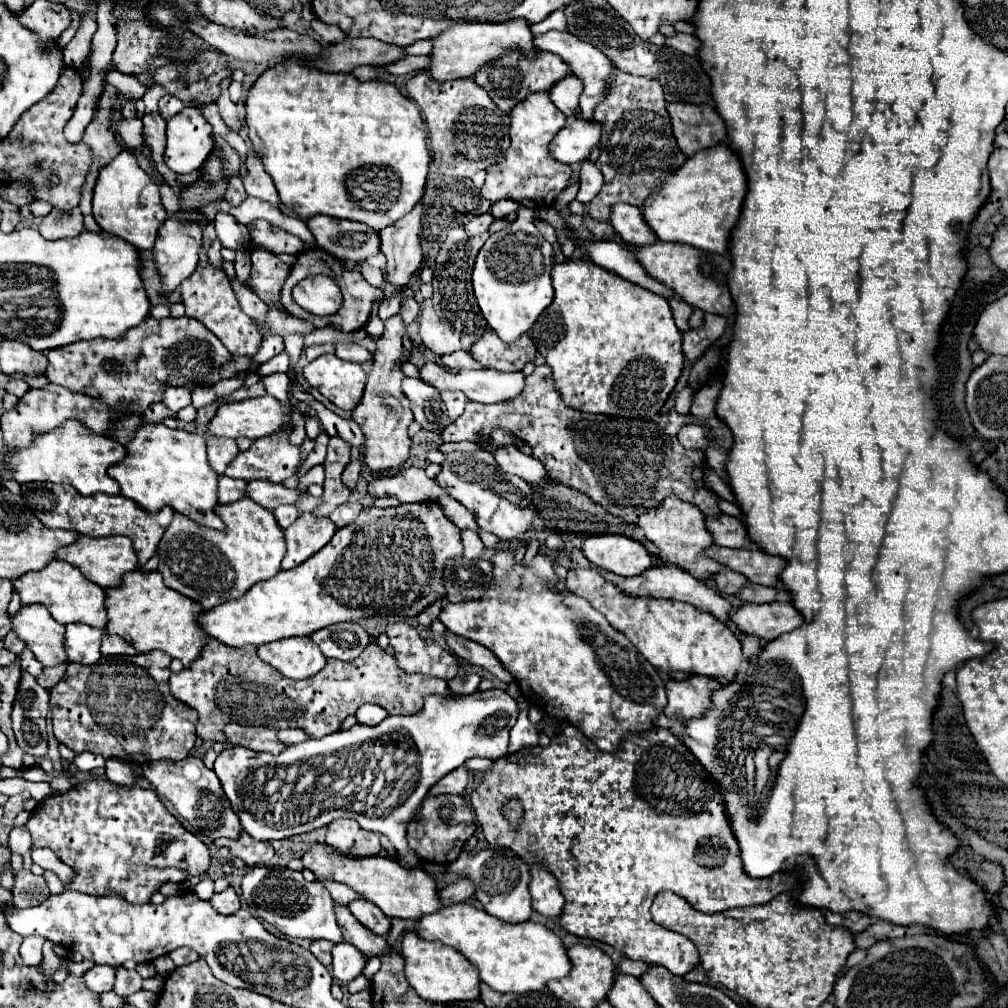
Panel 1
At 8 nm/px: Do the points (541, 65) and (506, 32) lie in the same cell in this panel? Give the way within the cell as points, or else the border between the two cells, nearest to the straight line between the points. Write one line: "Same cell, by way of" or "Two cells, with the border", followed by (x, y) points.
Two cells, with the border (472, 78), (479, 70), (479, 67), (495, 60), (509, 49), (520, 49), (531, 59), (535, 58), (536, 50)

